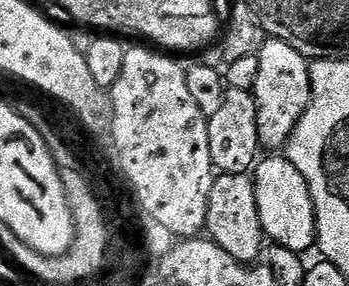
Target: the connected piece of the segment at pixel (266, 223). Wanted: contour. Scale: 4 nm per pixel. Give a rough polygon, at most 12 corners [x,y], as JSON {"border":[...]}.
{"border":[[282,154],[252,172],[265,239],[315,247],[315,193]]}

